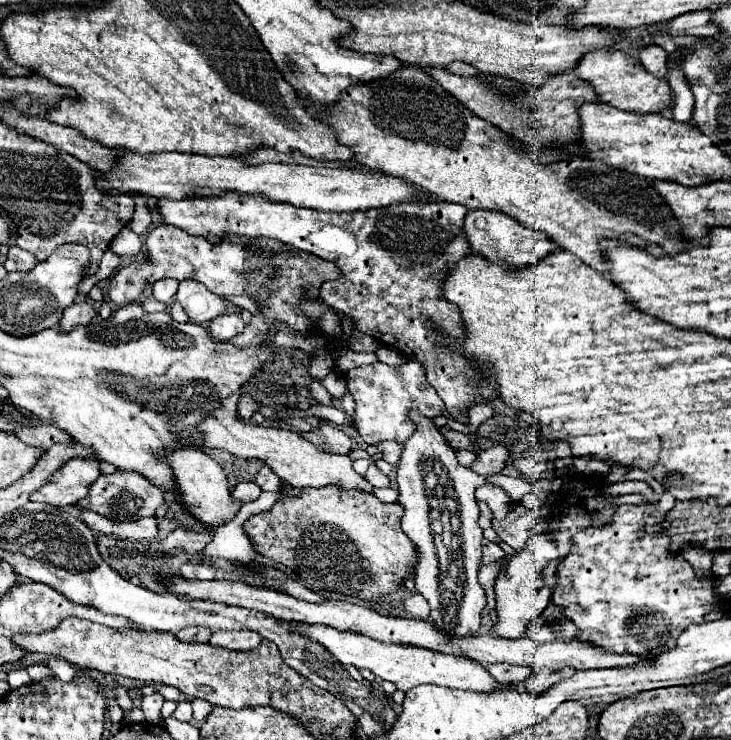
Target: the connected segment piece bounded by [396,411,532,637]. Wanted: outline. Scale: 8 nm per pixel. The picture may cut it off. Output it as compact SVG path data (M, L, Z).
M408 411L408 419L416 425L416 431L402 445L396 479L400 493L398 503L404 507L402 531L416 543L420 553L418 571L414 575L416 589L430 603L430 621L438 629L456 637L474 635L480 629L482 609L486 607L486 593L478 583L482 561L482 529L478 525L474 491L484 483L504 483L504 487L508 487L508 495L514 501L520 501L530 493L532 487L520 477L482 477L472 469L462 467L456 459L456 453L446 445L444 437L428 417L418 411Z

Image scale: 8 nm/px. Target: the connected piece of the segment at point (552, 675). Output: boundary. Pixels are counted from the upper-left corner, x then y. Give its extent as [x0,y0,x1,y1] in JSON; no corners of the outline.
[526,669,574,695]

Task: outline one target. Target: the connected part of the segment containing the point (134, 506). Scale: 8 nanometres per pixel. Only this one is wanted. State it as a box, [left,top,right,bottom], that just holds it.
[76,471,164,521]

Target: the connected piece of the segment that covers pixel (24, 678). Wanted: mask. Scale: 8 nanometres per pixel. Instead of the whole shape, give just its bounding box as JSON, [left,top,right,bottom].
[8,669,30,687]

